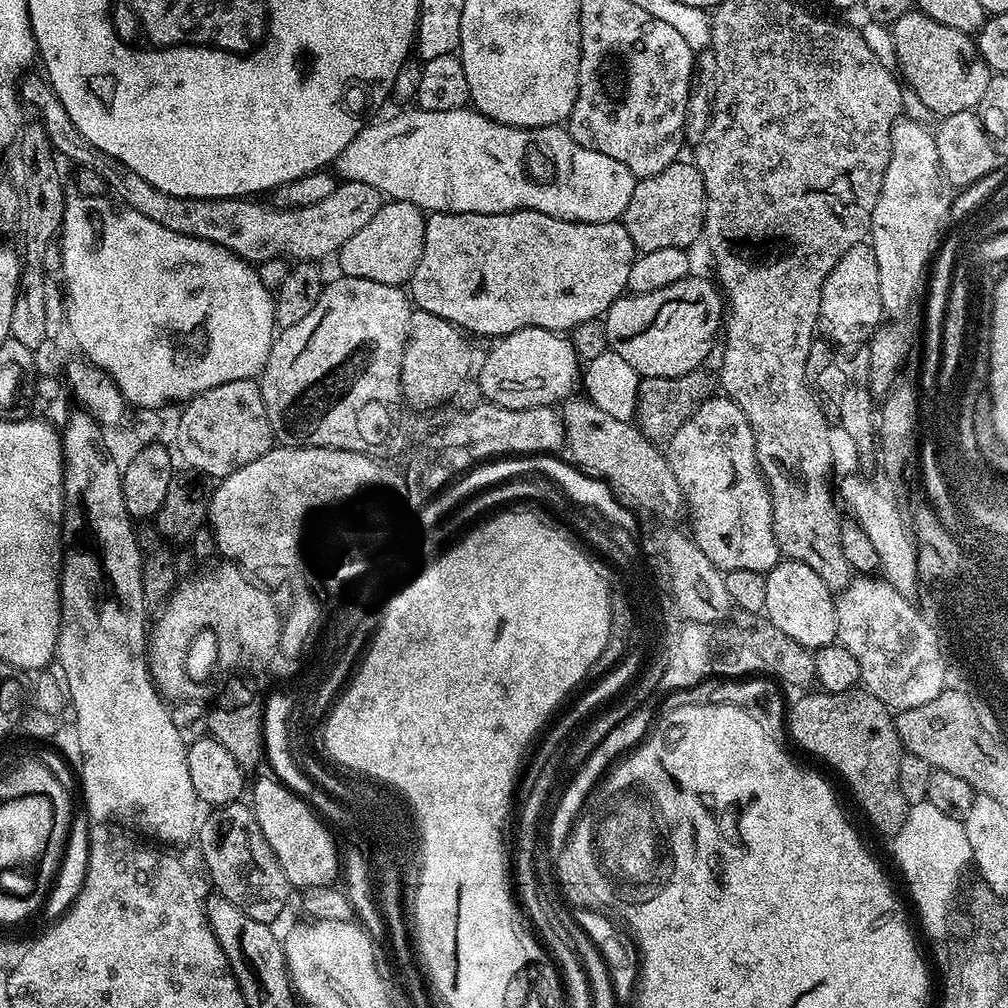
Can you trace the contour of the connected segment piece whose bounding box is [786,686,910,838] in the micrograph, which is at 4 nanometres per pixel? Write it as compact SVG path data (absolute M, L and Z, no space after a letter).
M860 686L851 688L849 692L815 691L809 696L798 697L793 704L791 701L786 712L787 735L796 739L798 747L813 752L820 760L825 760L848 783L853 798L860 803L861 810L868 815L869 822L878 831L885 832L885 837L888 838L895 836L898 830L902 830L902 822L906 822L910 805L902 794L902 786L898 786L898 762L902 749L893 713L873 692Z

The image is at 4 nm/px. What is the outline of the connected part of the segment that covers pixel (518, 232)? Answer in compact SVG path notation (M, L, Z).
M519 208L513 212L502 214L470 214L469 212L433 212L424 221L424 245L422 258L418 258L418 266L414 266L410 281L410 299L421 312L429 312L448 320L457 328L467 333L474 332L482 336L499 338L517 332L520 328L545 328L551 332L567 333L582 322L603 317L608 307L619 296L625 295L627 279L632 264L637 258L637 250L630 234L626 234L623 223L610 222L574 222L562 218L550 218L550 214L542 214L538 210Z

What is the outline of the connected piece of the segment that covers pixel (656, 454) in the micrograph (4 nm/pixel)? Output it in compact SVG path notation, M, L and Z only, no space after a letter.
M569 398L563 401L562 415L565 426L566 452L571 463L589 474L607 482L617 493L629 496L648 512L672 520L686 508L684 491L674 478L667 455L655 443L647 440L635 423L613 418L587 398Z

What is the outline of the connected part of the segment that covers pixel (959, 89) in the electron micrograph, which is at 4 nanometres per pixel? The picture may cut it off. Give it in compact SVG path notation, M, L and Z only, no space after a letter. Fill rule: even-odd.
M919 10L902 13L898 19L891 21L890 29L899 75L901 77L904 75L908 79L907 87L922 100L922 105L928 108L933 117L971 112L979 105L982 94L986 94L986 86L991 82L993 73L987 62L980 57L976 41L969 33L959 32L950 26L942 26L942 22L934 22L934 18Z

